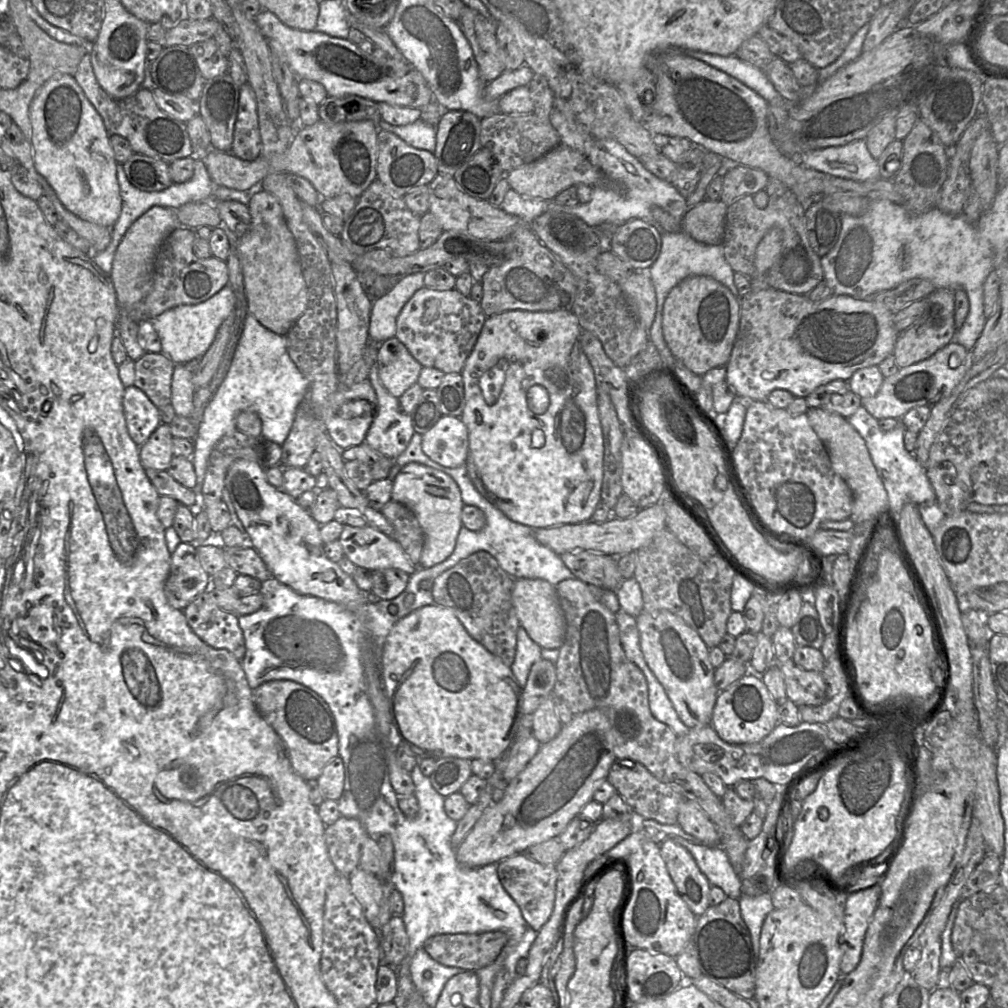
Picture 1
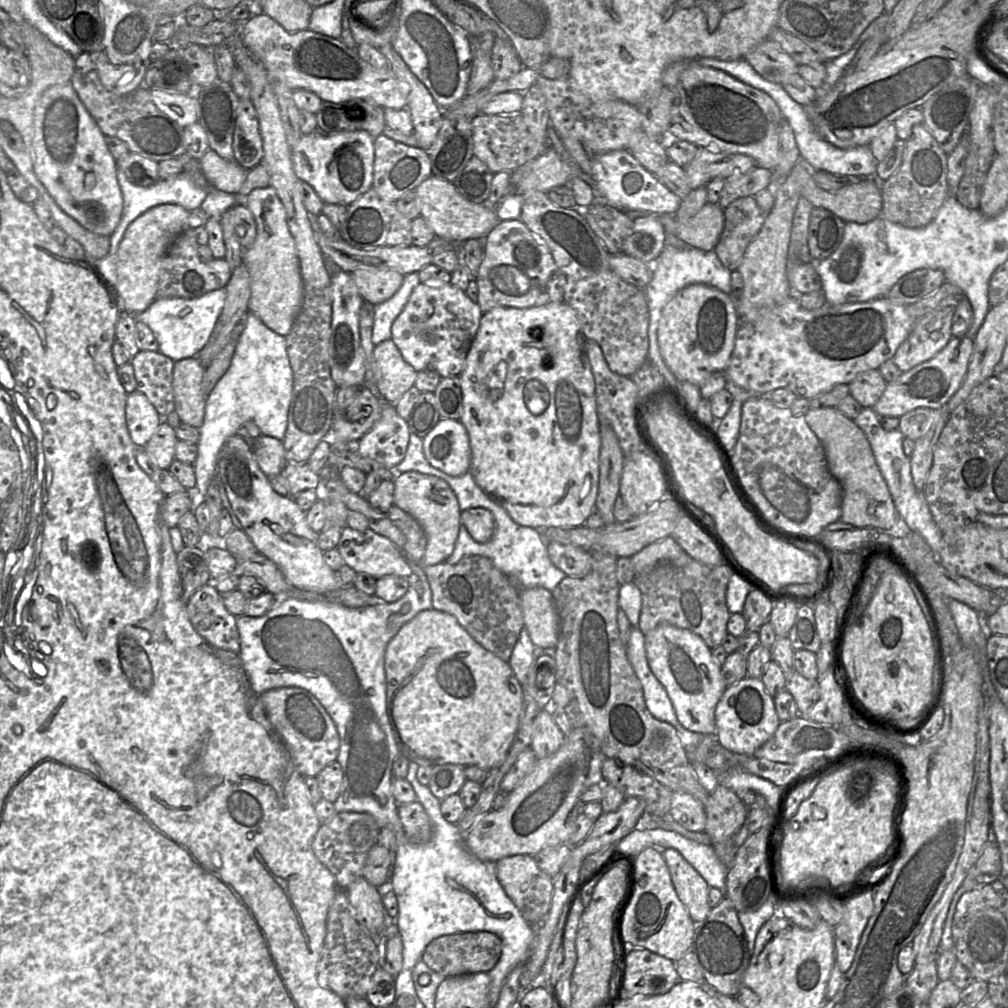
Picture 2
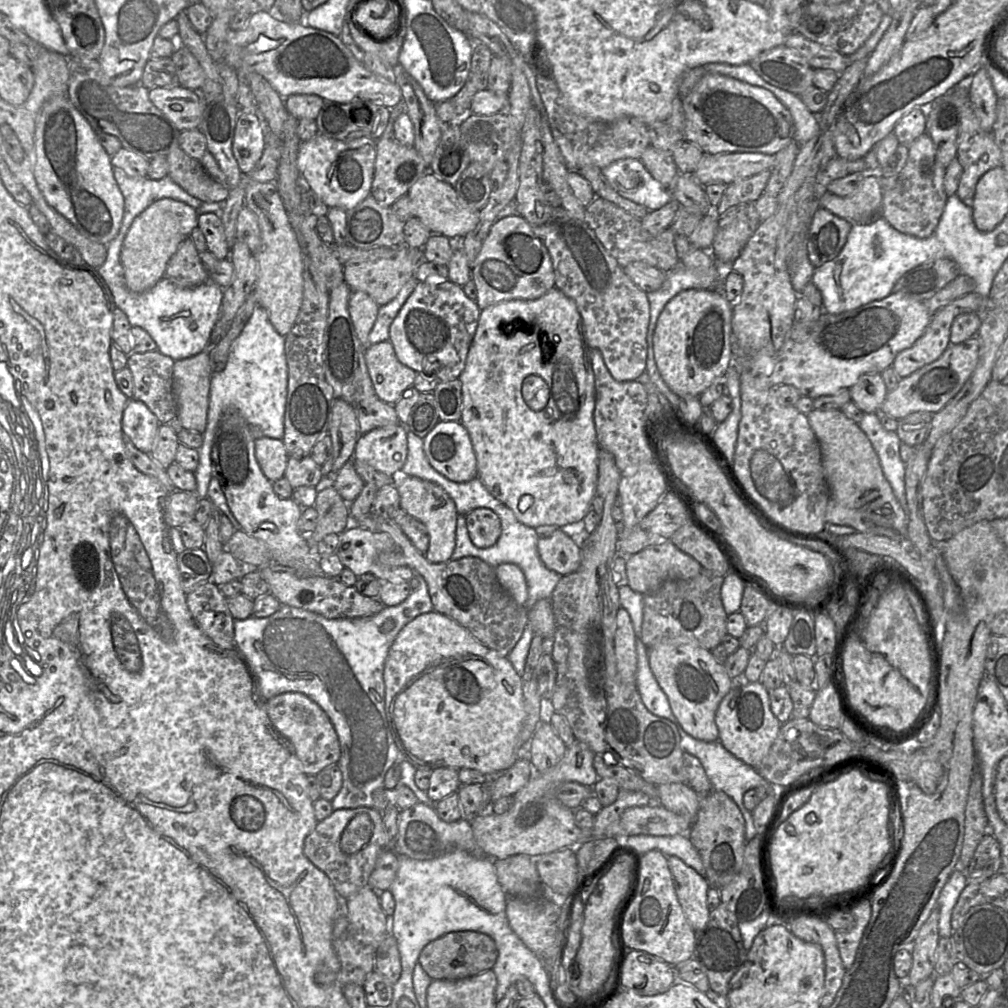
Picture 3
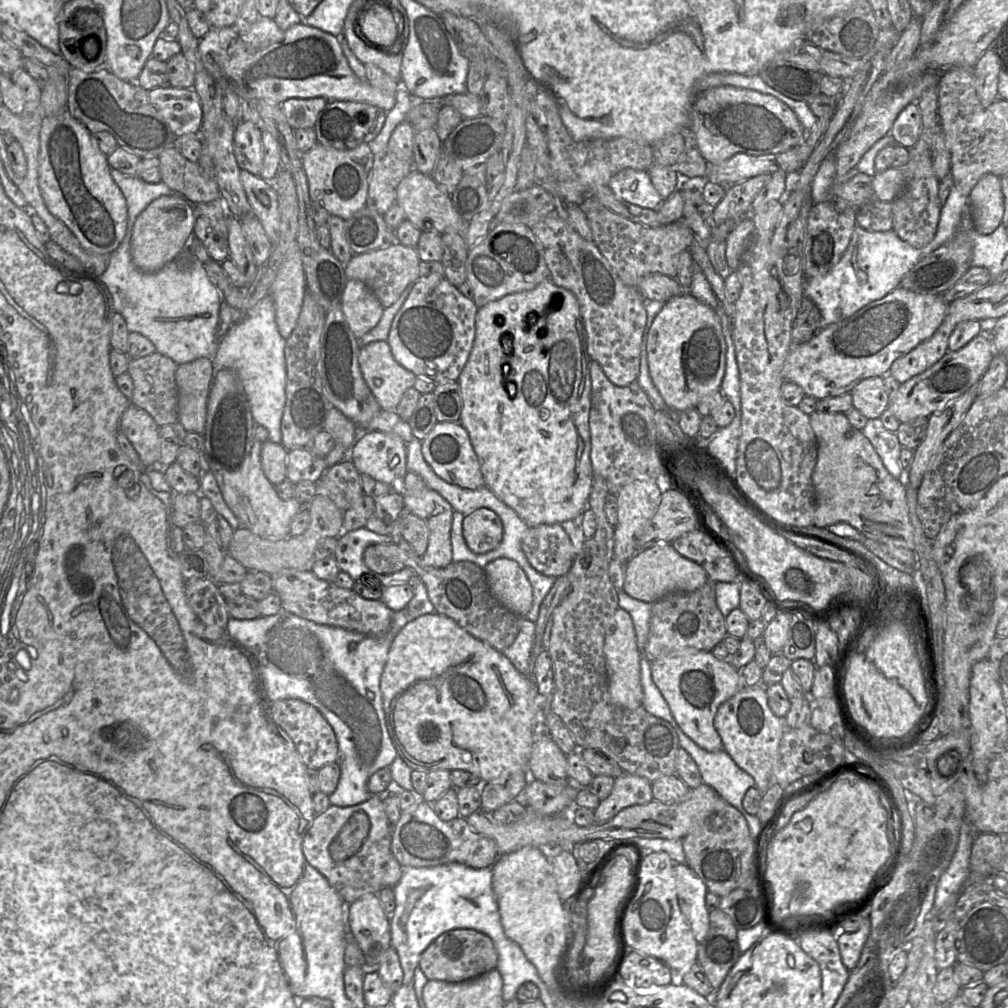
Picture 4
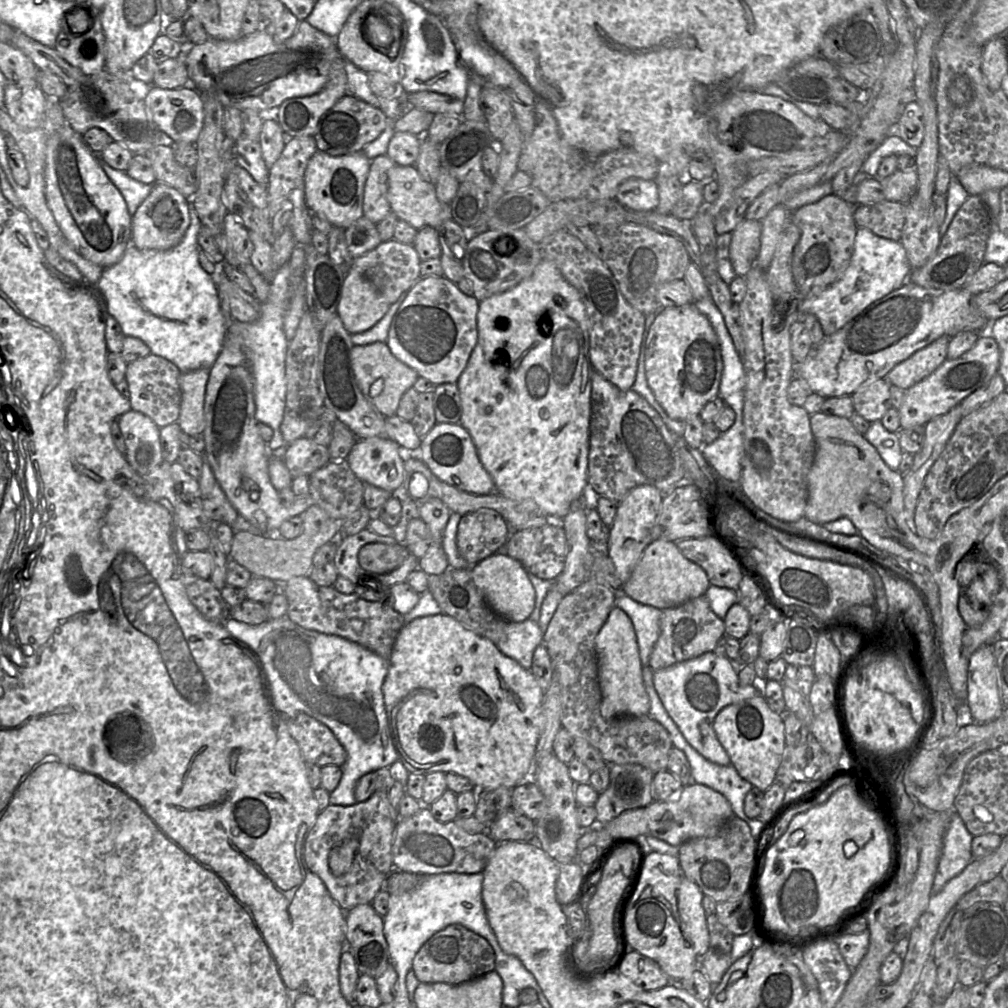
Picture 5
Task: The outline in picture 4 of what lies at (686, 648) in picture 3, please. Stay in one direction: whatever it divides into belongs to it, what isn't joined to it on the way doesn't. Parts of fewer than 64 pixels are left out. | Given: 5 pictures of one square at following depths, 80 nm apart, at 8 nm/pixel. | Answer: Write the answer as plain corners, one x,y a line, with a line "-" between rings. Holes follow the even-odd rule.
684,647
652,661
651,675
684,734
708,752
724,750
722,740
714,728
714,717
722,703
740,689
749,687
741,672
730,663
717,659
711,651

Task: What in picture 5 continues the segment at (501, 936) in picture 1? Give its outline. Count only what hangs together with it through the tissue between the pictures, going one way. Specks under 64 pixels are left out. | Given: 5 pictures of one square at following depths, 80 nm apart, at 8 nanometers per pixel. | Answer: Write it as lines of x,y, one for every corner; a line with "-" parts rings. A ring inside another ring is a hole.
450,924
434,933
417,951
412,971
421,983
461,984
495,968
495,954
489,942
461,924

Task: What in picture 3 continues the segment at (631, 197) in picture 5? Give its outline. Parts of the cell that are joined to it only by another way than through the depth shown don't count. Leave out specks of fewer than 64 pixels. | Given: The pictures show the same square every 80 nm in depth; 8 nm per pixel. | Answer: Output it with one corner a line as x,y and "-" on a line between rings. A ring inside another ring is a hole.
640,159
608,165
602,174
621,197
642,205
649,211
658,210
673,199
670,189
655,180

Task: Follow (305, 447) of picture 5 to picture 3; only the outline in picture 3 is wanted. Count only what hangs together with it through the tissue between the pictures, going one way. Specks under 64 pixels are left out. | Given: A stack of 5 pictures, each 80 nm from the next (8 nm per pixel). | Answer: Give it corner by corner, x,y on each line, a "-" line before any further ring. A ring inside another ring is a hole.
311,455
302,458
288,457
284,477
293,489
303,486
320,488
324,484
321,466

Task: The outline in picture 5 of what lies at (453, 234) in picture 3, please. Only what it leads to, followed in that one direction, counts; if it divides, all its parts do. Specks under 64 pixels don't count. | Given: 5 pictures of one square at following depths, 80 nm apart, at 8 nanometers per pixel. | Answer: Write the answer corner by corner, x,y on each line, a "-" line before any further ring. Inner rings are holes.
394,165
389,169
387,198
391,212
417,230
426,226
437,229
444,221
451,219
450,205
437,198
435,185
423,180
414,166

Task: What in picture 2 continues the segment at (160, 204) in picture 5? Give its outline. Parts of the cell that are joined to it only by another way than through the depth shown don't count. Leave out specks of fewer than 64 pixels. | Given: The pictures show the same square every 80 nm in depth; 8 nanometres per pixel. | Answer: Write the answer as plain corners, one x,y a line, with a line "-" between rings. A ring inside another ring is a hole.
177,204
154,206
130,223
117,251
116,293
123,310
137,315
157,298
163,259
174,239
191,224
192,213

